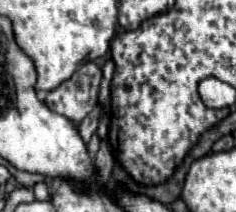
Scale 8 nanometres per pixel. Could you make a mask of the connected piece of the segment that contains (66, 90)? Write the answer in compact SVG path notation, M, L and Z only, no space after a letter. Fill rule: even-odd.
M83 63L65 83L49 91L45 105L67 117L73 127L79 127L81 121L97 105L97 87L101 83L101 69L95 63Z

